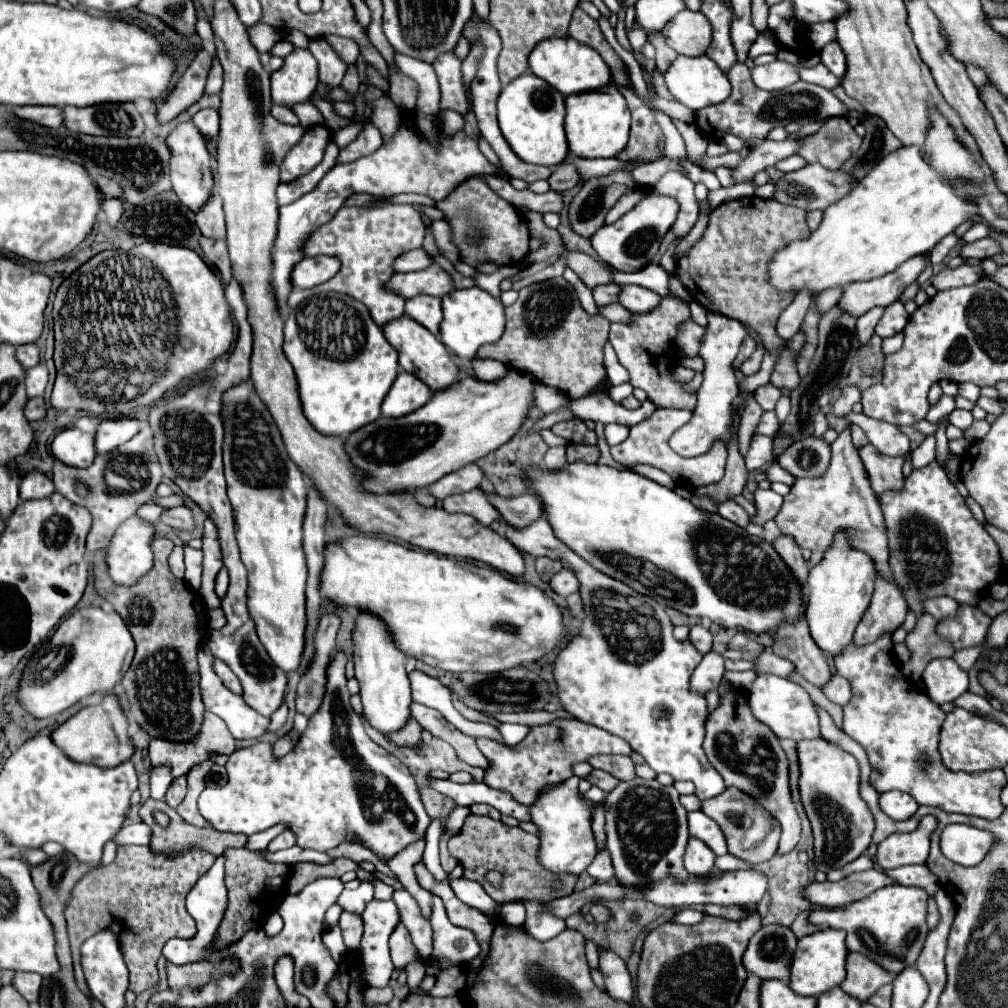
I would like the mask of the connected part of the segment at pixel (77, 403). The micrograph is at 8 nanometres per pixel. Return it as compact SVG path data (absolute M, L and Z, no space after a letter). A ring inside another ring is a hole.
M57 372L51 394L51 406L55 410L67 410L67 408L83 410L83 400L79 400L79 392L75 392L75 384L71 384L71 380L63 376L63 372Z

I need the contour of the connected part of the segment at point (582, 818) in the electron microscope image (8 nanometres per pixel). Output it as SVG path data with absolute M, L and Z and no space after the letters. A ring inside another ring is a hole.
M571 776L565 784L559 784L555 786L555 790L537 798L537 802L531 806L533 824L541 828L539 862L555 874L561 874L561 872L581 874L597 854L597 844L591 832L591 812L587 810L583 800L577 798L579 794L577 784L579 784L579 778Z

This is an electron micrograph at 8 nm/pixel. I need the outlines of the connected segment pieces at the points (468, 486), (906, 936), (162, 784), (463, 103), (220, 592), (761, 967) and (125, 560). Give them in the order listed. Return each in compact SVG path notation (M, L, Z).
M467 464L463 468L459 468L457 472L451 472L447 476L443 476L441 480L437 480L435 484L429 486L429 492L443 500L451 494L459 494L459 492L469 492L473 488L481 486L481 480L485 478L483 470L477 464Z
M885 886L869 894L867 898L859 902L851 902L845 908L817 908L811 910L809 914L809 924L819 926L819 928L837 928L847 932L847 950L849 952L859 952L879 964L883 970L887 970L891 976L897 976L901 970L907 966L913 966L925 936L929 932L925 924L927 916L927 892L921 888L913 886Z
M168 765L153 768L150 775L150 797L155 800L162 800L173 779Z
M445 52L433 62L433 68L441 88L439 110L455 110L461 116L467 114L471 102L469 102L469 90L463 84L461 60L453 52Z
M221 568L217 574L217 580L215 580L215 592L219 598L225 596L227 586L229 586L229 572L227 572L227 568Z
M763 926L749 940L749 948L743 954L743 966L761 980L777 978L781 982L789 982L789 968L795 946L797 938L789 928Z
M135 516L125 520L117 528L107 548L109 572L117 584L129 586L137 580L137 576L143 576L151 568L153 564L151 540L153 540L153 526L143 524Z

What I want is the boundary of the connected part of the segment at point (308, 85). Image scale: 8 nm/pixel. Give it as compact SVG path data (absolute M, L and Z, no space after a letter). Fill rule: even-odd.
M295 48L281 70L271 74L273 104L293 106L307 102L317 86L317 64L309 50Z

